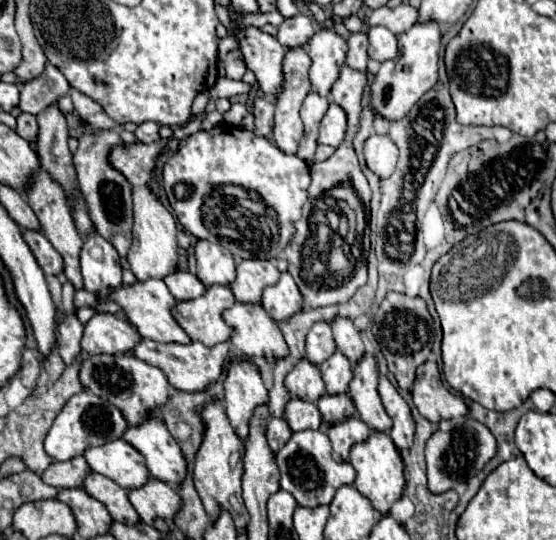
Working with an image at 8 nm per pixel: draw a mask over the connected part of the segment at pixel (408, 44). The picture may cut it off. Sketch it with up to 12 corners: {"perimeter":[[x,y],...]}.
{"perimeter":[[439,22],[399,36],[399,58],[381,64],[371,106],[403,118],[437,82]]}

